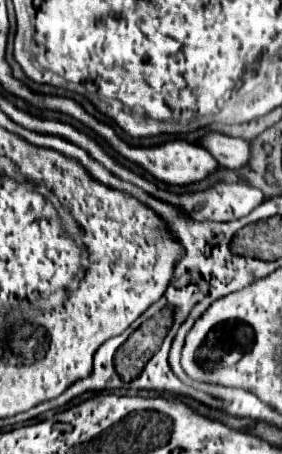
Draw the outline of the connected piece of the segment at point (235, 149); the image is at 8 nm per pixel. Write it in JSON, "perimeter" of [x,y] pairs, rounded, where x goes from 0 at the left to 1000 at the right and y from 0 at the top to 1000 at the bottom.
{"perimeter":[[[730,295],[716,308],[716,322],[738,326],[738,335],[773,352],[780,366],[816,374],[851,374],[858,366],[879,366],[887,352],[887,313],[858,304],[816,304],[794,295]]]}

